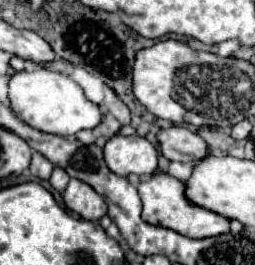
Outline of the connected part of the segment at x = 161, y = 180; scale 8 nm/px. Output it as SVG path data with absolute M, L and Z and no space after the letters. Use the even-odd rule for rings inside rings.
M153 174L151 178L143 180L139 184L139 196L143 200L143 220L149 224L171 228L187 238L209 238L229 232L229 220L225 216L219 216L197 204L191 204L185 196L185 190L187 190L185 182L169 174Z

